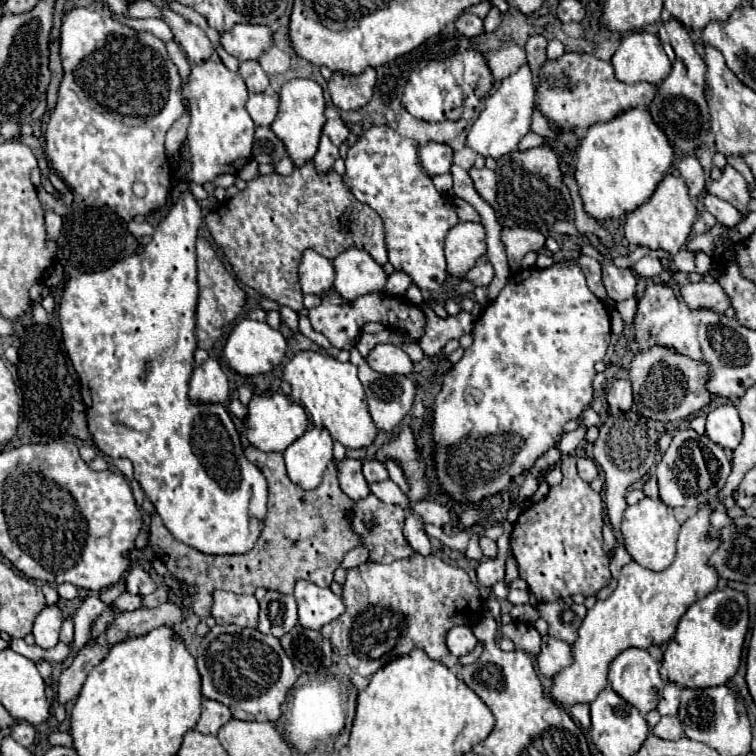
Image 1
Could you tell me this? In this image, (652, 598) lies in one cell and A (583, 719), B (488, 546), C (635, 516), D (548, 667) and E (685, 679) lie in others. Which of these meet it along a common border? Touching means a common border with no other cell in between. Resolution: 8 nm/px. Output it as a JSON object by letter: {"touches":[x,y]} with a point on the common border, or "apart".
{"A":{"touches":[579,702]},"B":"apart","C":{"touches":[670,563]},"D":{"touches":[567,666]},"E":{"touches":[684,614]}}

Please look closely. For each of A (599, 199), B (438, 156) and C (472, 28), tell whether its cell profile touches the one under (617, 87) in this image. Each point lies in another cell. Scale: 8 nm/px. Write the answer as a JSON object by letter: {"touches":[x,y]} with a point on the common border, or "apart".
{"A":{"touches":[613,118]},"B":"apart","C":"apart"}

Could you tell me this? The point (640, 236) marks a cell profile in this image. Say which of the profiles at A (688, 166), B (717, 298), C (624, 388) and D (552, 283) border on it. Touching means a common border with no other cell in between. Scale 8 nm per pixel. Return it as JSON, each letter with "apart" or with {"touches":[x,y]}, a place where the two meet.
{"A":{"touches":[686,185]},"B":"apart","C":"apart","D":"apart"}

